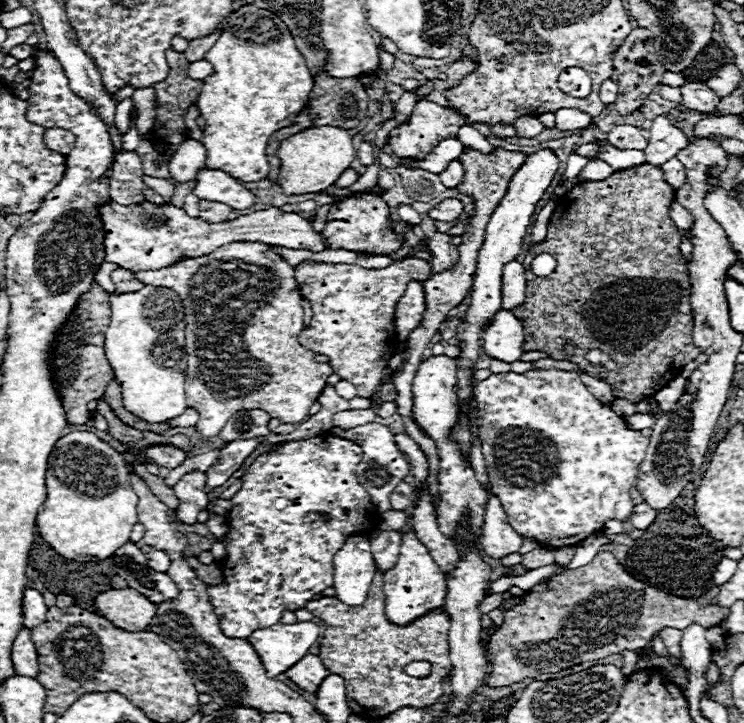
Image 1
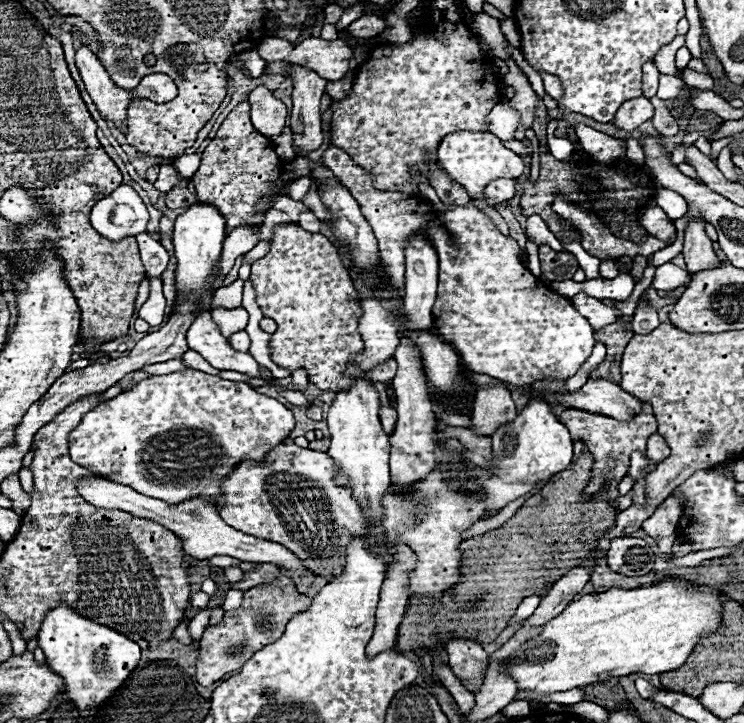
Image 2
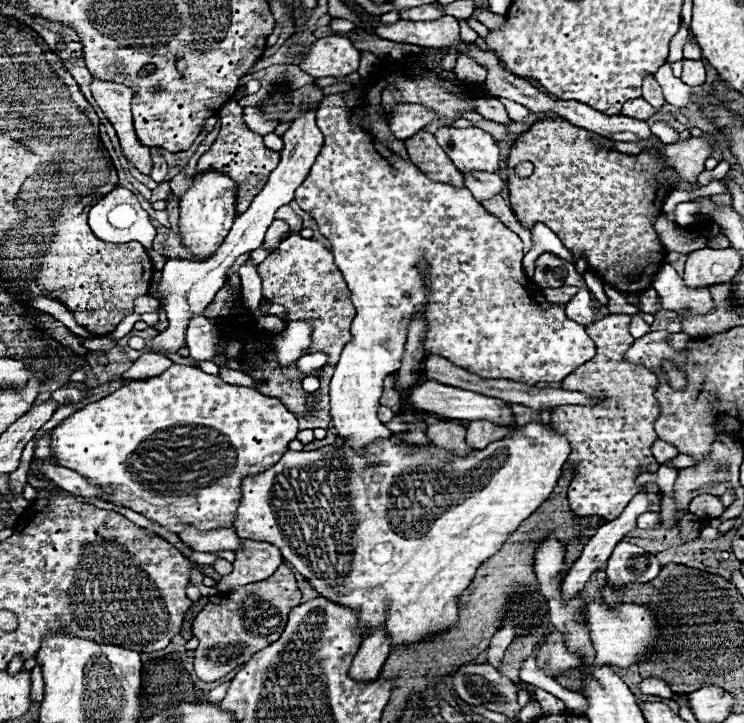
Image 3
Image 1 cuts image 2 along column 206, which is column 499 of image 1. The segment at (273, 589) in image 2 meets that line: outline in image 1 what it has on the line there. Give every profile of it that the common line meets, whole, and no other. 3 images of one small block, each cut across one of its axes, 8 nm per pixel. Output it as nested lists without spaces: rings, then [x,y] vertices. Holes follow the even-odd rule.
[[[598,552],[596,558],[576,570],[568,570],[560,576],[554,576],[546,584],[534,584],[512,610],[504,612],[504,622],[496,630],[496,634],[488,642],[488,686],[508,686],[524,680],[526,676],[536,678],[538,674],[558,672],[570,668],[574,664],[582,664],[588,660],[606,658],[610,654],[618,654],[622,650],[638,650],[650,642],[650,636],[666,626],[670,628],[686,628],[692,622],[702,624],[704,628],[720,626],[728,616],[728,608],[718,604],[700,608],[696,600],[666,594],[656,588],[650,588],[636,580],[628,570],[614,558],[612,552]]]

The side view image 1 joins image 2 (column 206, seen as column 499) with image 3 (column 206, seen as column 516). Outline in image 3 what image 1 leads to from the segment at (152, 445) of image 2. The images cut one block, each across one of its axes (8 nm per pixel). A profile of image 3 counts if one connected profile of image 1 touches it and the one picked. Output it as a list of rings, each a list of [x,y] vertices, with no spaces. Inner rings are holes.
[[[172,364],[160,376],[154,376],[154,378],[148,378],[148,380],[132,380],[130,384],[118,388],[114,394],[110,394],[110,396],[106,396],[106,398],[102,398],[98,402],[92,402],[92,404],[84,406],[82,410],[74,412],[72,416],[62,420],[54,428],[50,444],[52,444],[52,454],[54,454],[56,464],[72,468],[80,476],[84,476],[90,484],[98,486],[104,492],[108,502],[112,502],[116,506],[130,508],[134,512],[140,512],[142,516],[150,518],[152,522],[160,524],[162,528],[166,528],[166,530],[170,530],[174,534],[180,534],[188,526],[192,526],[196,530],[204,530],[204,532],[218,530],[218,528],[232,528],[234,520],[236,520],[238,504],[242,500],[242,480],[246,476],[256,476],[256,474],[264,472],[266,468],[270,468],[272,464],[276,464],[276,460],[280,460],[280,456],[288,450],[288,444],[296,438],[296,434],[298,434],[298,420],[296,420],[296,416],[292,412],[286,410],[286,406],[278,398],[264,396],[256,388],[226,384],[218,376],[202,372],[198,366]]]

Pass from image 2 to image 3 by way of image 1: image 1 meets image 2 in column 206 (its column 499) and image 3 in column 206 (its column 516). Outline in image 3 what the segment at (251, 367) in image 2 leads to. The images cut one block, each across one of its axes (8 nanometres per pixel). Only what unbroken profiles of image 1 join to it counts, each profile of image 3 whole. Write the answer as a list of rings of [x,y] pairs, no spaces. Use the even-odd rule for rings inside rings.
[[[192,316],[186,332],[186,344],[190,348],[190,360],[202,362],[202,360],[212,360],[214,356],[220,356],[216,352],[216,344],[220,338],[220,326],[210,322],[204,316]]]

